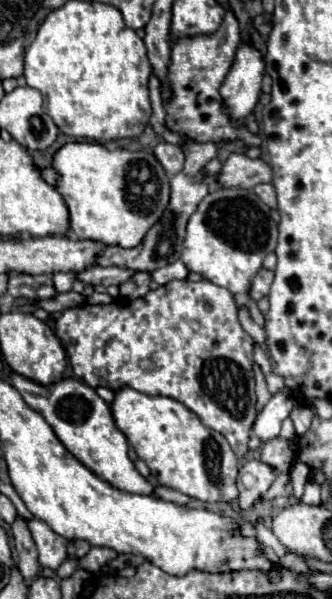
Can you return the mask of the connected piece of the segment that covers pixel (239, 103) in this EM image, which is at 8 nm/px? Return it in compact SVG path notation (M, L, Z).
M244 40L238 50L234 64L220 88L220 94L226 102L228 114L234 120L246 118L258 104L262 92L262 78L266 74L262 52Z

